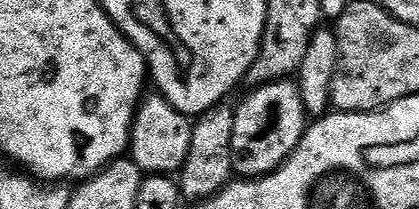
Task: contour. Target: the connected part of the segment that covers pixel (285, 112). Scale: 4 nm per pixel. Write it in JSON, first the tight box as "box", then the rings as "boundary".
{"box":[231,79,307,178],"boundary":[[[292,79],[259,84],[241,105],[235,108],[235,130],[231,130],[231,162],[241,178],[269,176],[288,160],[305,136],[307,113]]]}

